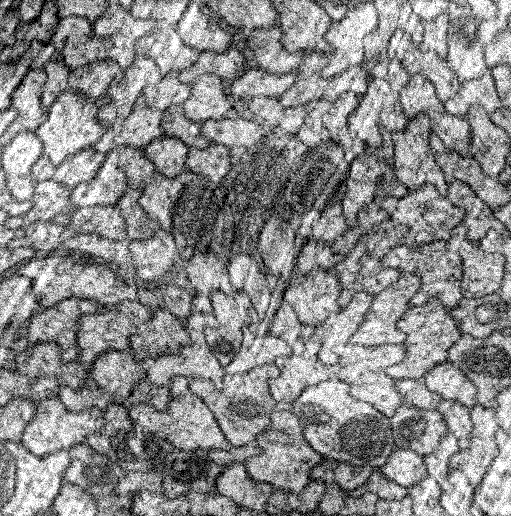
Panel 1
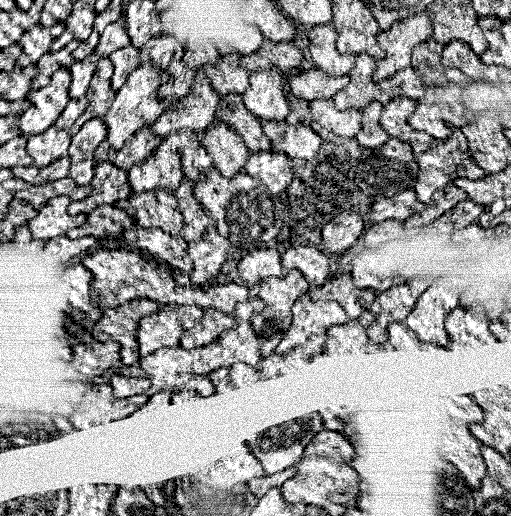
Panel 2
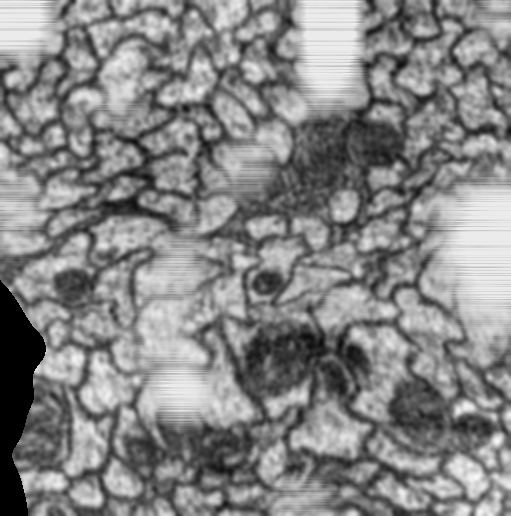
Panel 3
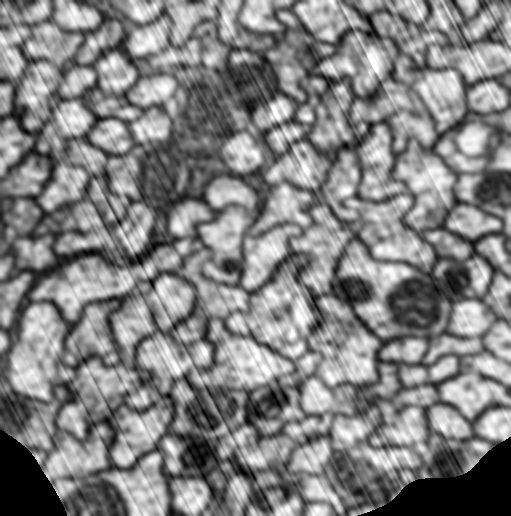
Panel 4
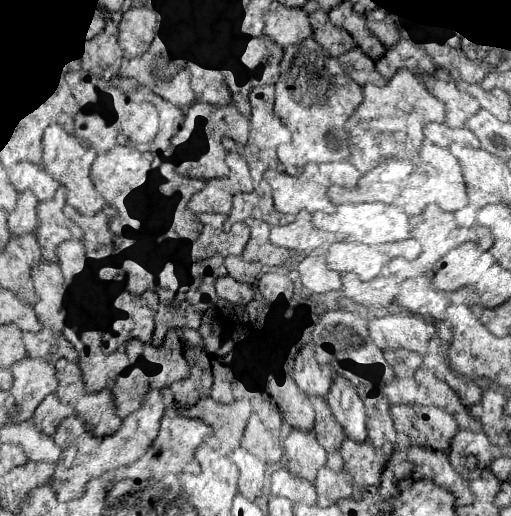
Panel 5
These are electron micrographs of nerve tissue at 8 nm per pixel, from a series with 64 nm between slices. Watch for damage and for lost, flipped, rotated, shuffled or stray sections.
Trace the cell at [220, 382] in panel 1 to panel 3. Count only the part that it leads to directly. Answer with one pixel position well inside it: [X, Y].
[223, 296]

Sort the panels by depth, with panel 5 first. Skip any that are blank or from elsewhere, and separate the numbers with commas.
5, 4, 1, 2, 3

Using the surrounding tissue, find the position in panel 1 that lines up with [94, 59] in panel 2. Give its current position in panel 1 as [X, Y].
[21, 64]

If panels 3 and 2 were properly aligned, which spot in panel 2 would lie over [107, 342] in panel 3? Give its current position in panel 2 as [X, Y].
[107, 376]

